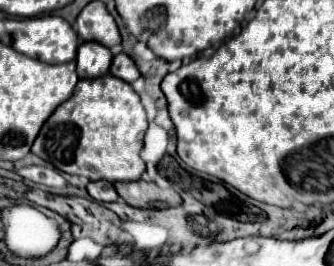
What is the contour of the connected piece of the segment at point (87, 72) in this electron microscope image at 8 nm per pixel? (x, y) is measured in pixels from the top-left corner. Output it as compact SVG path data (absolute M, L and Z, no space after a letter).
M95 41L81 43L77 51L77 73L81 79L103 77L111 69L111 51Z

